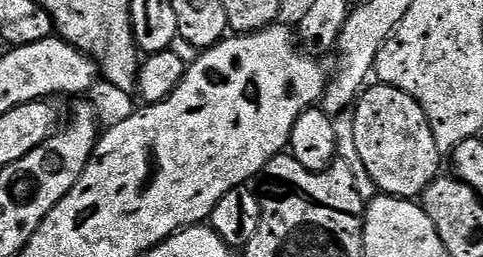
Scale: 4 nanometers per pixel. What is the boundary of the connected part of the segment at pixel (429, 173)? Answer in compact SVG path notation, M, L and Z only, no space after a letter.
M372 86L357 99L352 110L356 149L383 195L417 199L440 174L440 155L432 128L415 98L394 86Z

